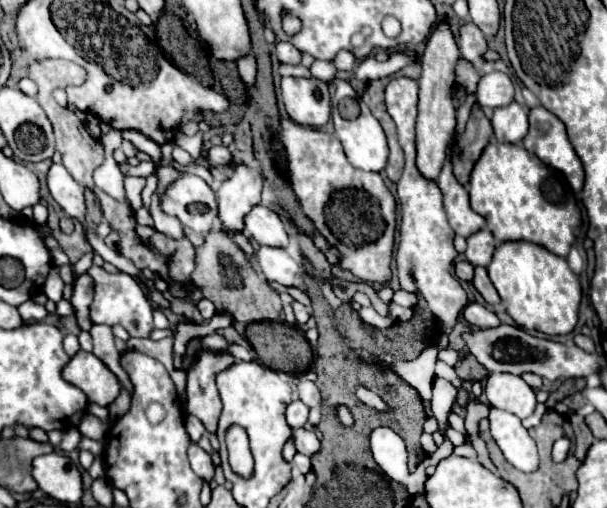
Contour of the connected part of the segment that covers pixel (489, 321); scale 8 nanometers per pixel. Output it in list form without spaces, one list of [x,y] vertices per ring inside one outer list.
[[[479,302],[467,304],[465,310],[463,310],[463,318],[465,318],[471,326],[481,328],[481,330],[485,330],[485,328],[495,328],[495,326],[501,324],[499,318],[497,318],[491,310],[483,308]]]

